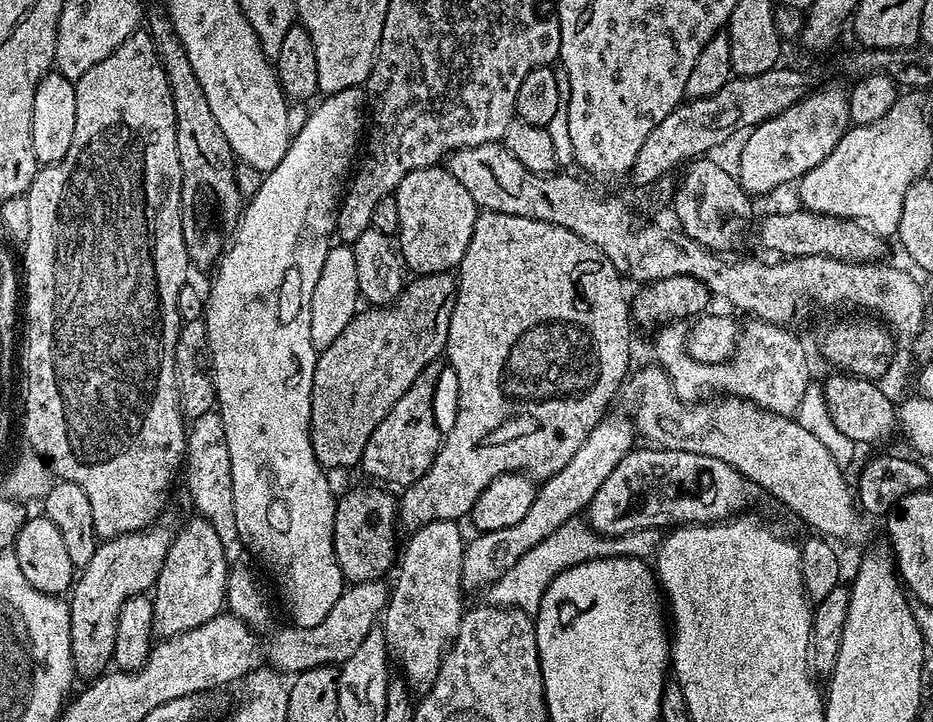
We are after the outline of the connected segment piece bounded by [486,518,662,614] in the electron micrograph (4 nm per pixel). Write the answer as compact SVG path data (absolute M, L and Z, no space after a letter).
M570 519L554 531L554 534L544 538L532 550L528 550L506 574L502 574L497 581L487 587L487 603L497 608L521 608L523 612L534 614L540 608L542 594L546 594L546 586L550 586L552 579L562 574L562 570L578 566L587 560L596 560L599 556L652 558L655 557L661 539L661 533L655 528L605 538L599 532L595 532L583 519Z

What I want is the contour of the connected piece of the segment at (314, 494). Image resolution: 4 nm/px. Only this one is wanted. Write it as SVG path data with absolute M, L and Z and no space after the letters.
M363 87L330 92L323 99L324 101L316 109L312 108L308 112L305 125L296 135L293 135L292 143L286 150L286 158L282 158L282 162L278 162L278 166L274 166L274 170L270 170L265 175L262 186L258 186L258 194L251 196L243 205L240 220L236 223L236 231L230 237L231 243L220 253L220 259L215 265L216 277L213 278L212 285L206 288L203 315L208 339L208 355L216 387L216 408L225 430L227 449L230 450L234 519L238 526L238 534L244 544L245 553L249 557L252 555L258 563L268 567L268 572L272 575L281 598L284 599L284 608L292 619L289 621L298 628L318 626L318 622L322 622L322 618L326 618L326 614L334 610L334 602L338 602L338 598L344 593L346 587L342 570L334 558L334 538L332 537L338 496L337 493L332 493L332 484L328 481L329 473L321 468L314 458L314 446L310 438L314 366L318 355L318 350L310 342L310 298L314 298L314 285L318 282L318 274L322 274L322 262L326 262L326 254L330 247L328 239L336 232L336 215L340 209L340 202L344 199L346 181L353 171L354 161L357 159L358 149L366 132L366 113L369 111L368 93Z

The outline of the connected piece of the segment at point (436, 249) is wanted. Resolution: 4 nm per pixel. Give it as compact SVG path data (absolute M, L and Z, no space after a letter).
M447 167L423 168L406 174L394 195L400 223L398 251L405 269L416 276L459 269L478 215L474 198L470 198L462 182L458 182Z

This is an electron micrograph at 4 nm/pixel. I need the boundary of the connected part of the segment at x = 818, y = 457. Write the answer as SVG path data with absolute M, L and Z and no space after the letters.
M659 366L644 368L641 372L633 371L626 384L626 392L636 399L636 414L634 413L635 427L642 437L649 436L649 441L660 442L665 436L667 443L673 448L681 448L694 454L706 454L710 458L722 458L734 470L738 470L750 482L759 486L763 493L773 496L780 503L785 504L790 511L812 527L813 533L833 541L845 540L848 544L860 544L867 538L868 532L860 521L861 509L858 507L857 497L854 495L853 485L848 484L844 477L845 469L810 434L800 425L799 420L791 416L779 416L760 408L749 400L739 400L737 396L723 398L708 398L703 402L689 402L680 399L673 381L668 381L669 373Z

